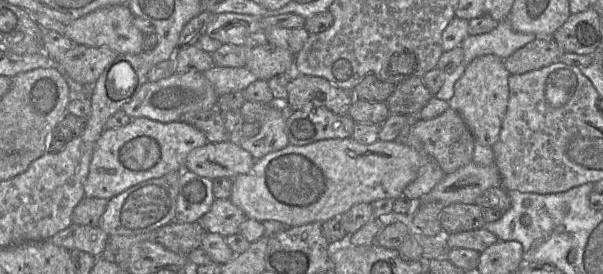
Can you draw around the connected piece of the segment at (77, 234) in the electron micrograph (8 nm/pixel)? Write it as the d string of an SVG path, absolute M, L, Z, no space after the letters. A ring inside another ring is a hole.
M72 223L49 240L68 251L81 250L98 258L104 251L108 237L109 235L99 226L90 227Z

